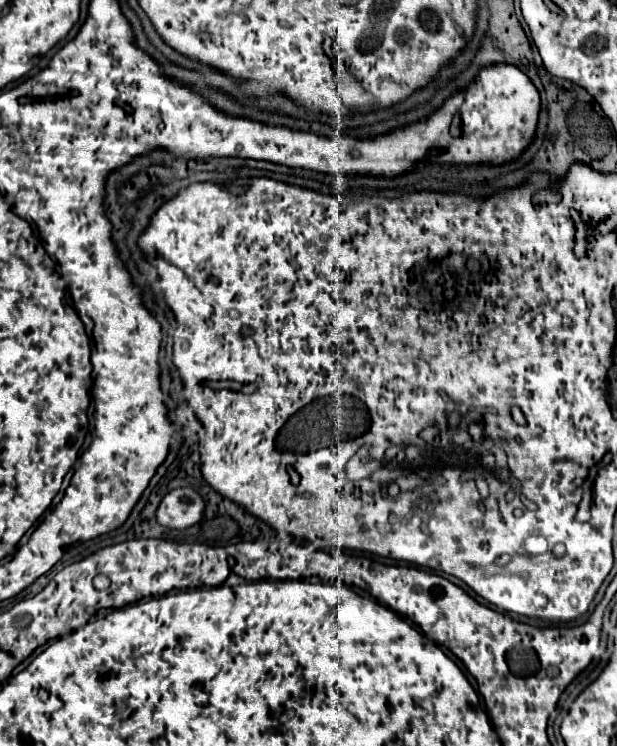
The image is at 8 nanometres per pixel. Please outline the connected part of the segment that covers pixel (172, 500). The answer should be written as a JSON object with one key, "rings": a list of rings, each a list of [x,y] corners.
{"rings":[[[190,487],[172,489],[158,507],[158,523],[168,529],[188,529],[204,515],[204,499]]]}

